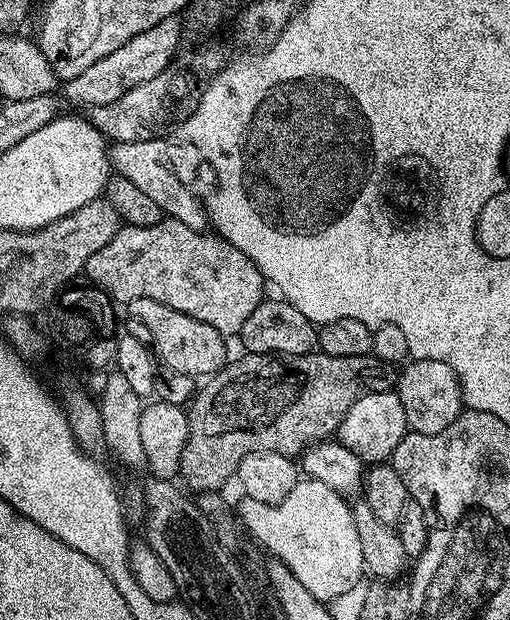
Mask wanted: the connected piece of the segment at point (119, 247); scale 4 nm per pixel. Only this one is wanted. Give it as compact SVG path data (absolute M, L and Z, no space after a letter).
M170 218L144 228L120 227L112 240L105 242L105 246L97 250L97 254L89 257L85 276L91 279L88 281L94 287L107 293L112 301L153 298L153 302L165 302L165 306L173 306L173 310L181 310L181 314L189 314L213 326L213 330L217 330L224 338L238 337L249 314L265 299L265 277L244 252L218 235L207 235Z

